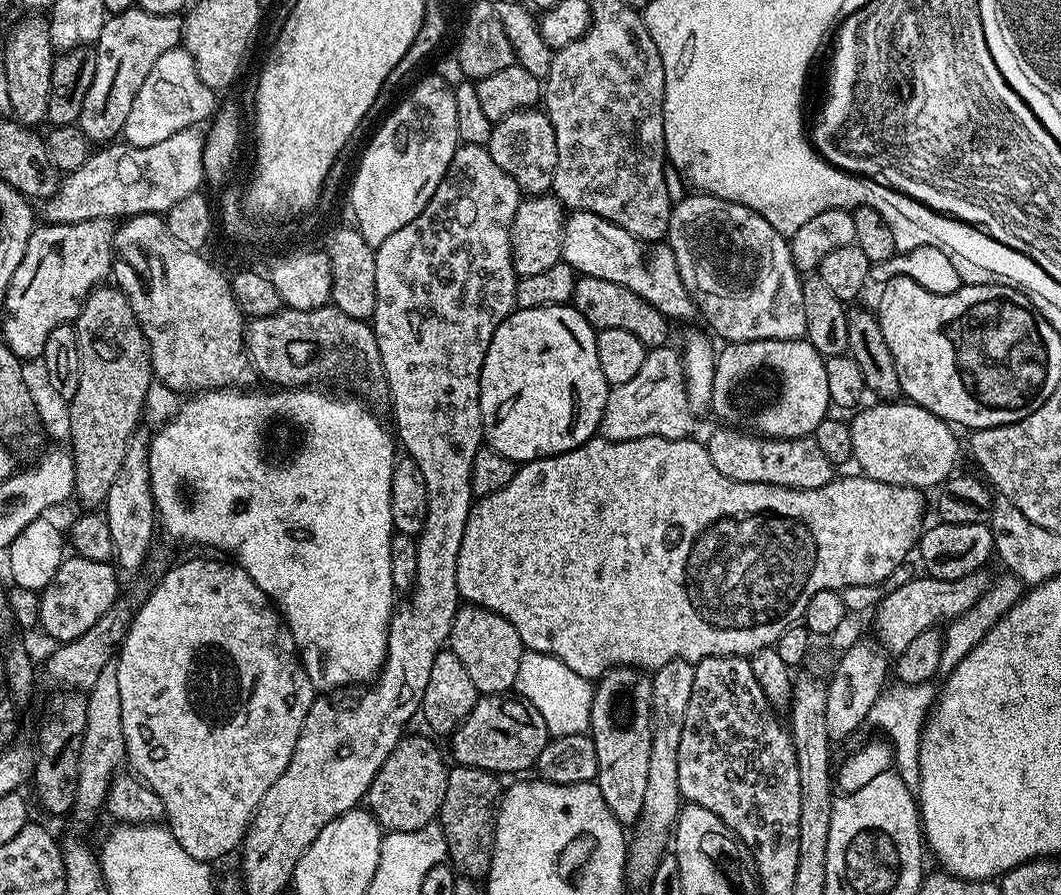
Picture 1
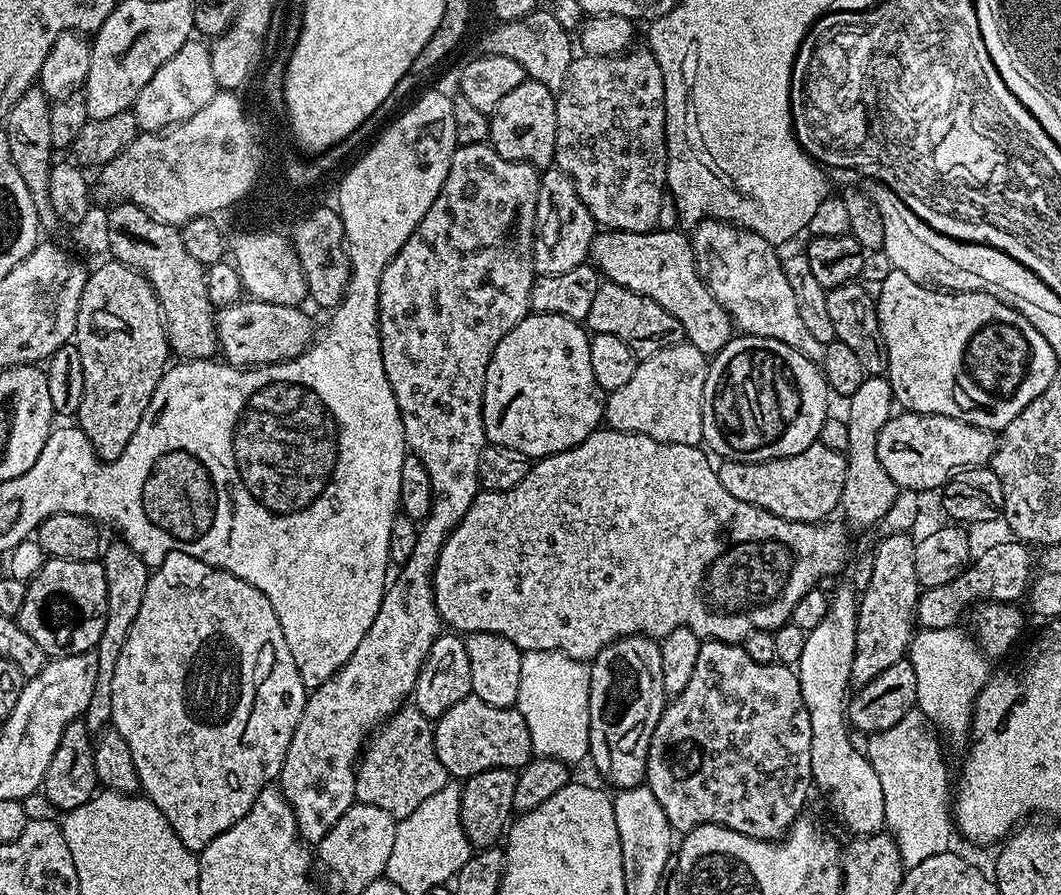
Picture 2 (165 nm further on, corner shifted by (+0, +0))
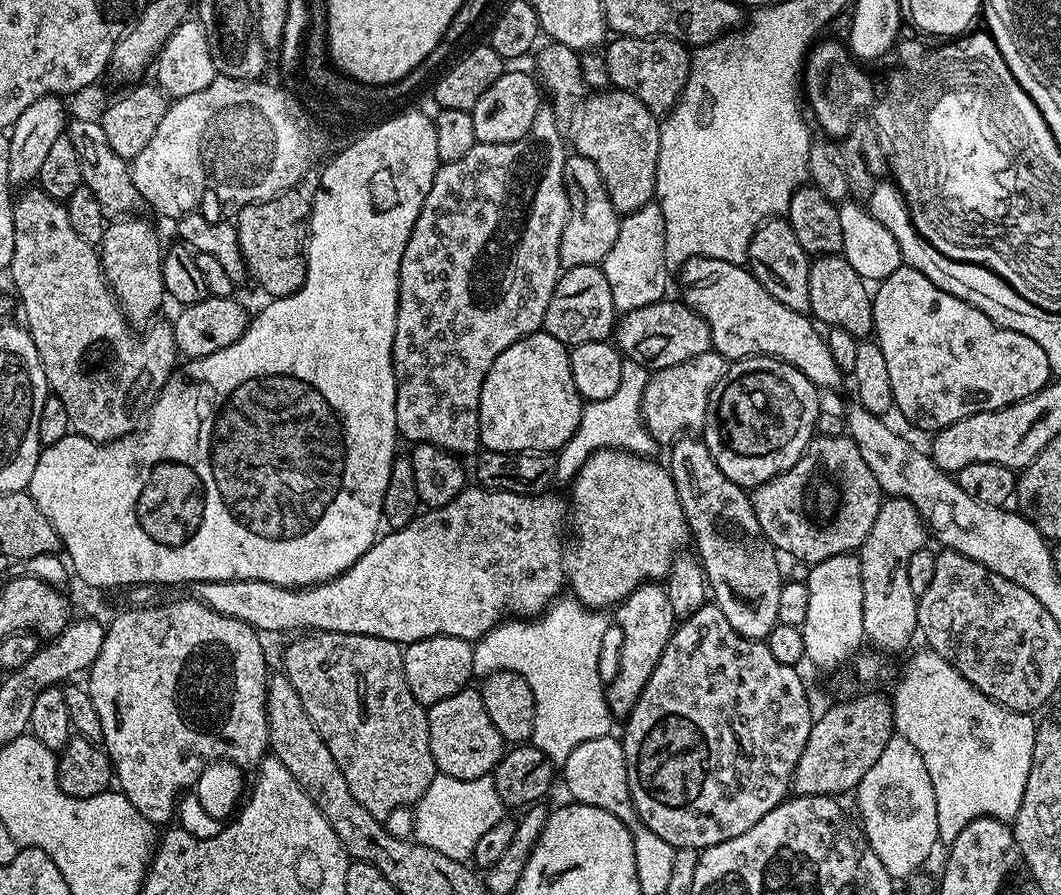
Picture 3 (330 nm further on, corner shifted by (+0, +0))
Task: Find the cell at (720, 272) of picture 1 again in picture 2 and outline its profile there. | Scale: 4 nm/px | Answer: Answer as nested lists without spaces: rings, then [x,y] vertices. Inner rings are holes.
[[[726,222],[704,227],[690,238],[696,250],[696,268],[710,294],[714,294],[716,301],[732,317],[735,327],[750,336],[782,342],[808,360],[823,360],[825,344],[818,342],[802,323],[802,314],[798,314],[798,304],[786,282],[781,259],[776,258],[777,249],[761,236]]]

